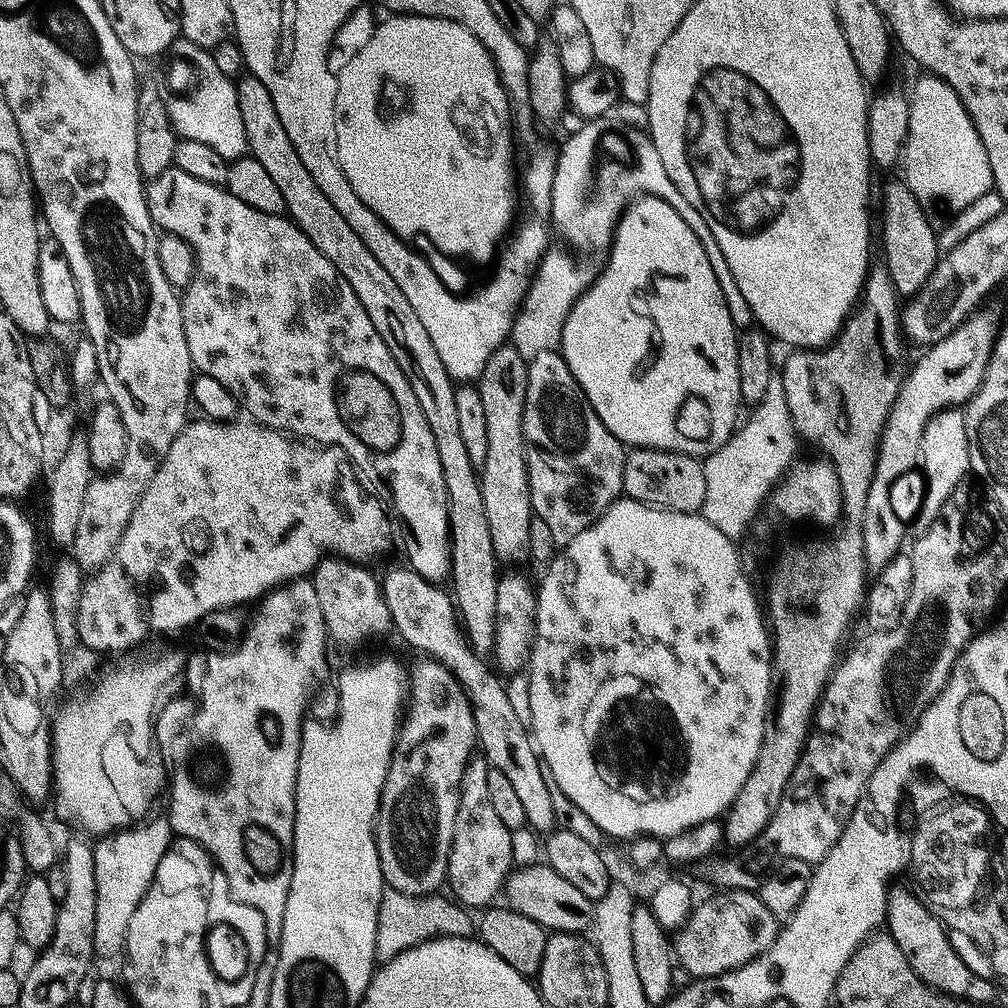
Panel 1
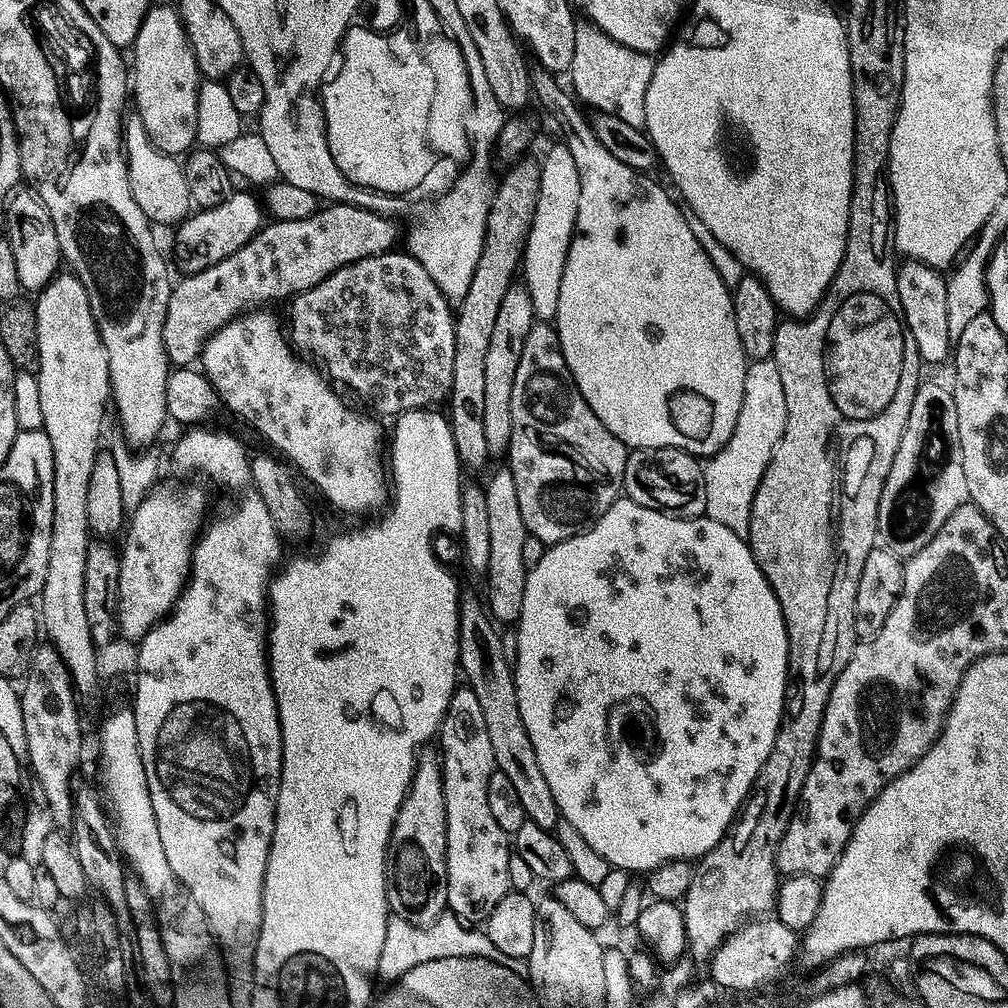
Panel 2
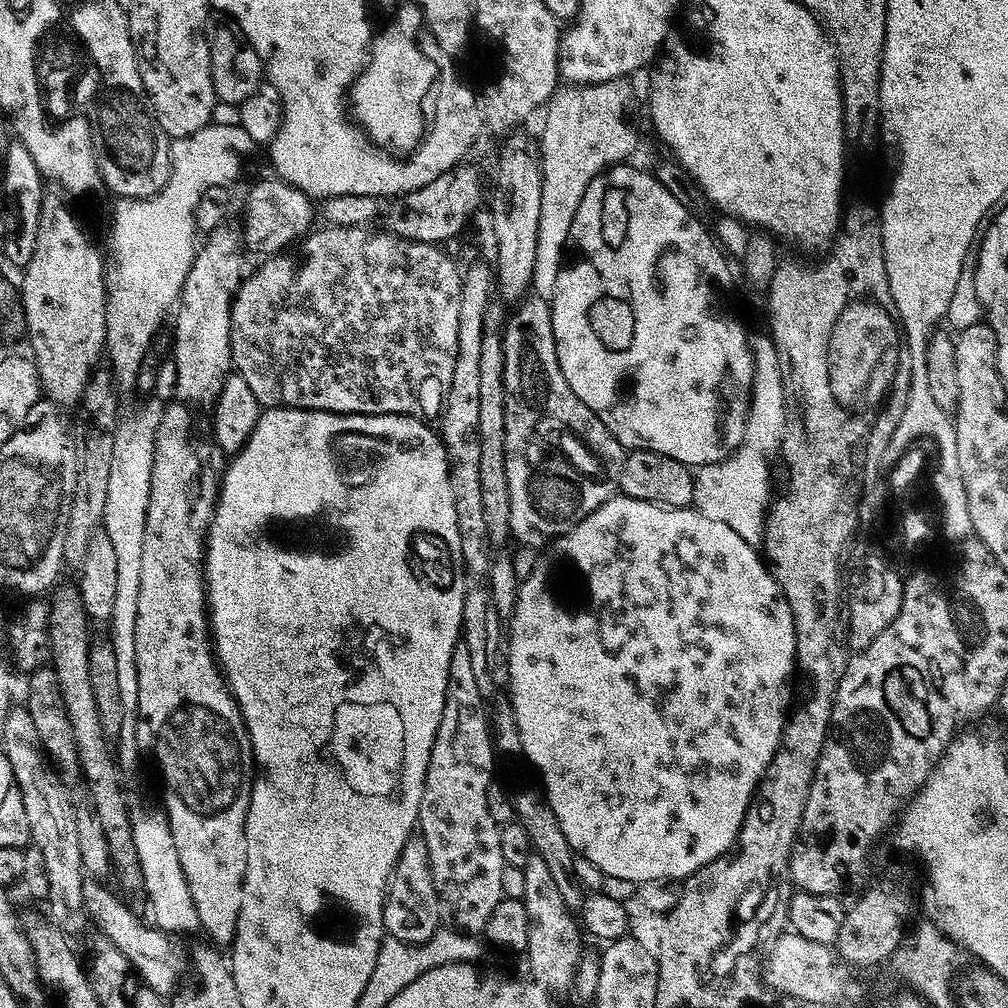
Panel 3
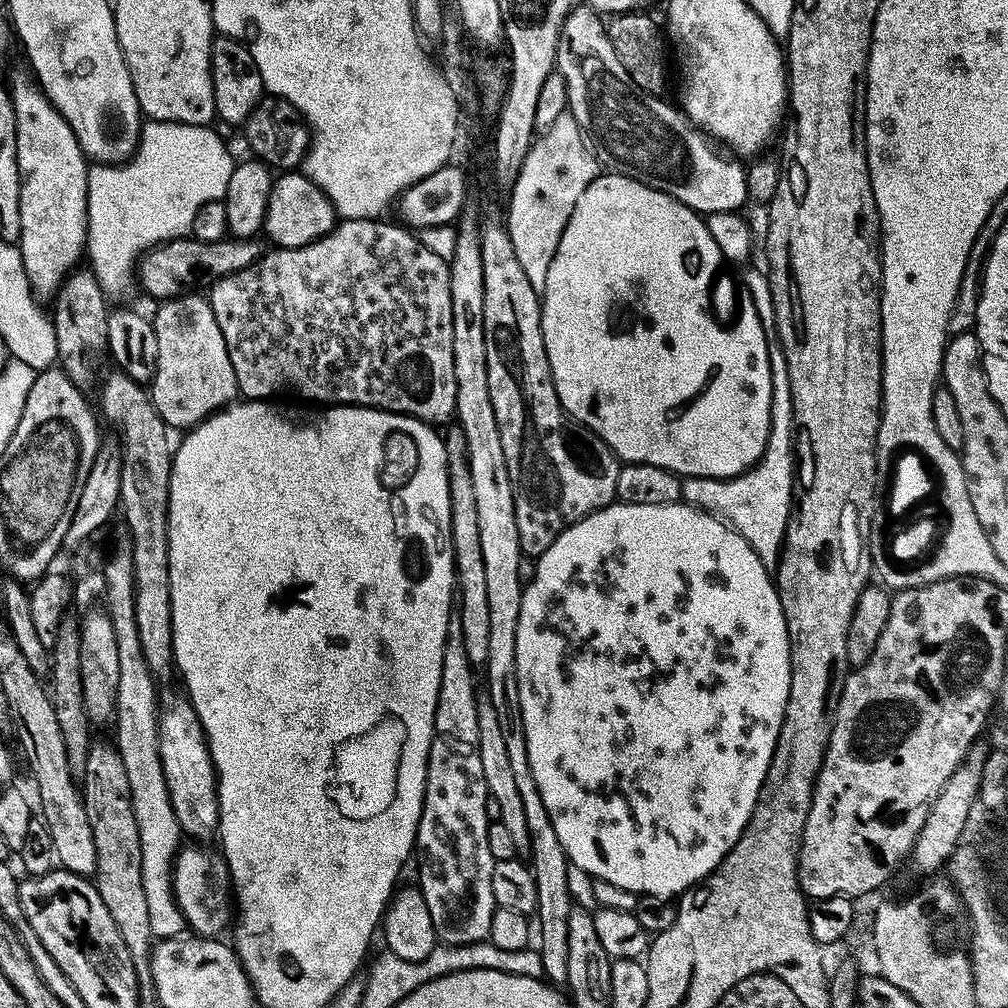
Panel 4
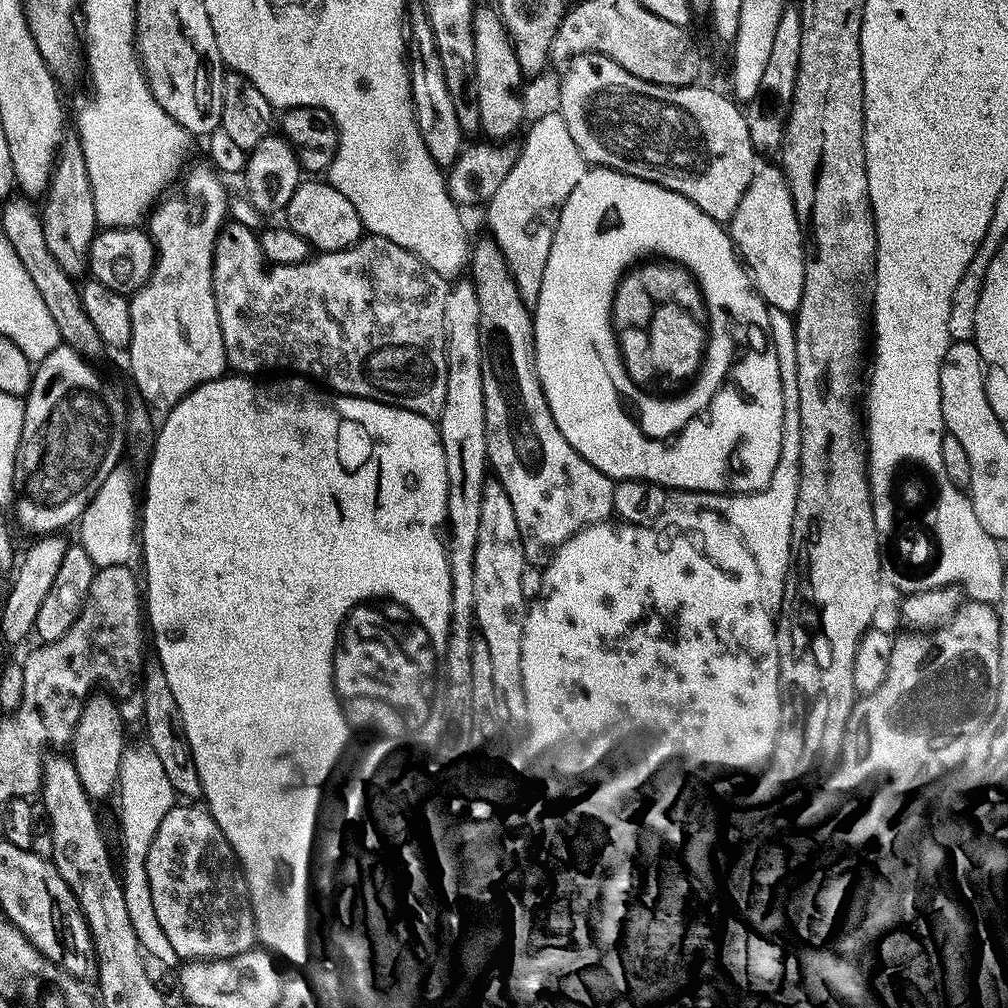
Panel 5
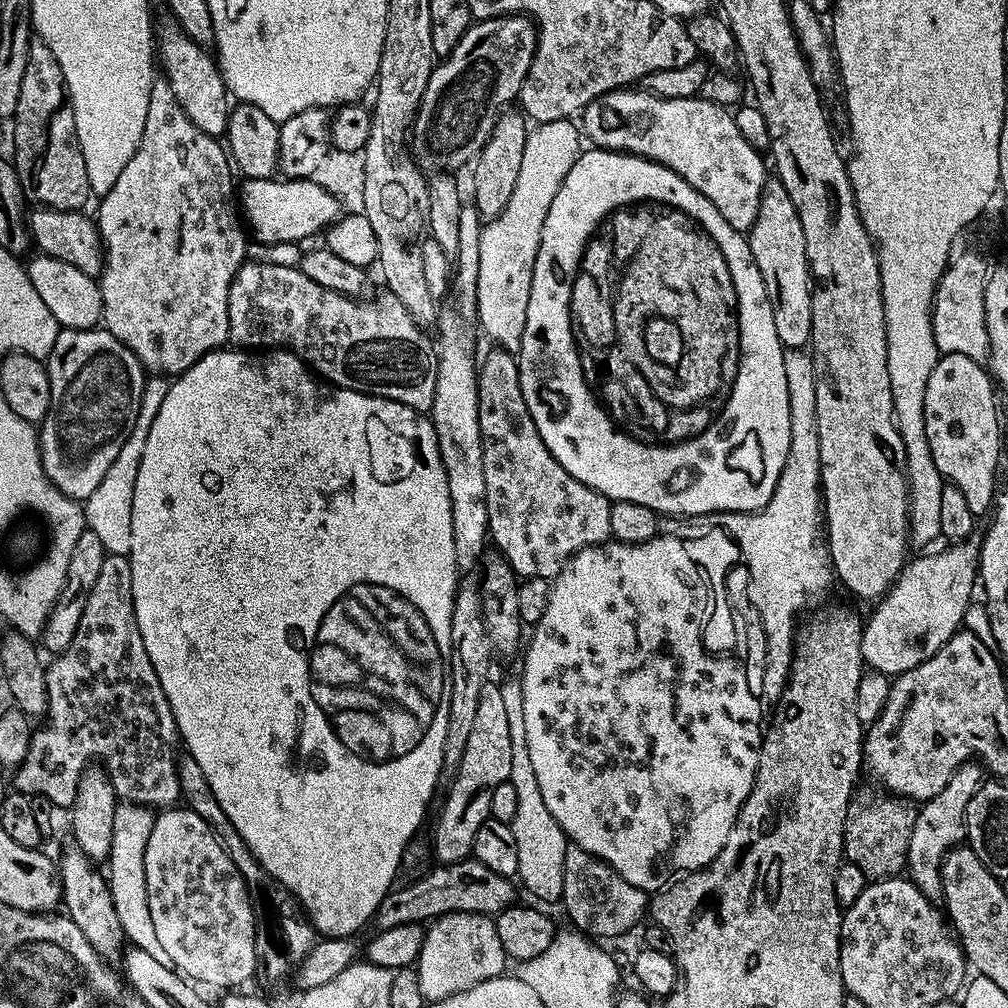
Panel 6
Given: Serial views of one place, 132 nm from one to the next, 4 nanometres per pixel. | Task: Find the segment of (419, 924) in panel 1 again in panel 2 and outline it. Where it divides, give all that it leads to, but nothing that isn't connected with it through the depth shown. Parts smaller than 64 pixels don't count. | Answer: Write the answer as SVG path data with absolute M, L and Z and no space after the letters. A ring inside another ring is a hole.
M445 914L425 928L414 926L402 918L392 916L386 926L386 943L382 945L382 958L378 962L376 971L379 983L391 986L398 983L410 970L418 970L418 966L426 966L426 962L442 962L442 958L474 958L475 960L489 960L508 968L516 976L528 976L528 961L506 958L494 942L490 942L487 931L476 926L469 926L456 916Z

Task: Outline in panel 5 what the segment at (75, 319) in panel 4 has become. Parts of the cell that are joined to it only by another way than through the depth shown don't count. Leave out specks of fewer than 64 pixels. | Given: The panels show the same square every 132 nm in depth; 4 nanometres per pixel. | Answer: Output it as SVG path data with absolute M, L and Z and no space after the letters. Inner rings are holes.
M69 135L60 148L52 181L42 200L42 219L46 246L50 246L50 254L54 254L58 266L62 266L62 270L70 277L87 277L92 240L97 236L98 225L90 174L86 170L86 154L82 150L79 135Z

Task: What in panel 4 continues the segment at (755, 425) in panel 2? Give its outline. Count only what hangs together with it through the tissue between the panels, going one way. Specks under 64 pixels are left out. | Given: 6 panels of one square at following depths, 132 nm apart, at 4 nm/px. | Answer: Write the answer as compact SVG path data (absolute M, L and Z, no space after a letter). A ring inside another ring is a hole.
M762 271L761 273L746 273L742 284L743 287L750 290L750 298L754 298L758 318L762 318L762 330L766 330L768 339L772 381L774 382L770 438L763 458L749 472L735 476L733 480L685 479L682 484L682 500L691 507L719 516L721 520L735 528L738 534L742 534L746 542L750 542L758 558L769 570L776 570L780 567L784 539L788 536L788 523L792 520L794 497L798 491L798 429L794 414L790 370L786 366L786 354L782 350L778 332L772 283Z

